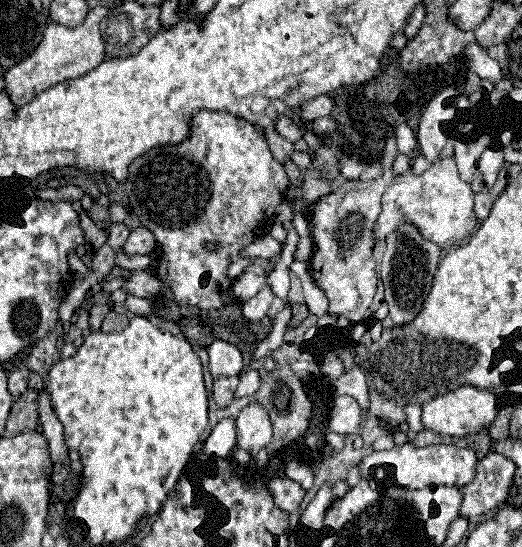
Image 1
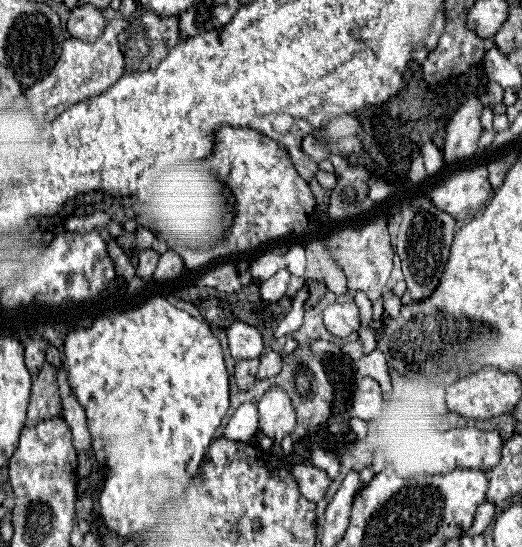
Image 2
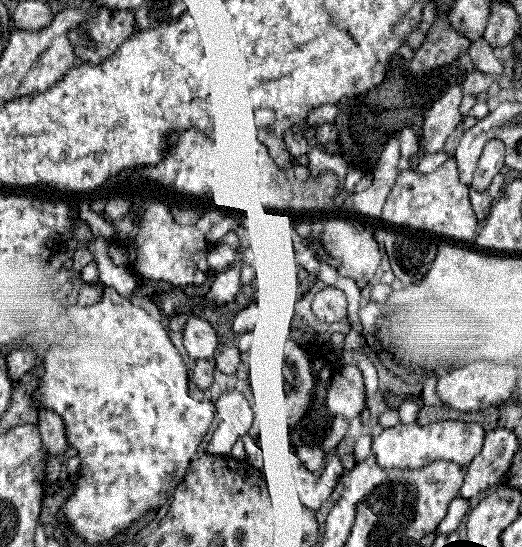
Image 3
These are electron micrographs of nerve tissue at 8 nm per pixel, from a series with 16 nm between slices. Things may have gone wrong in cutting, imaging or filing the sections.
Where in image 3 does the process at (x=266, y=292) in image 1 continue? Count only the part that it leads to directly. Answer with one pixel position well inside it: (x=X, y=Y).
(x=225, y=286)

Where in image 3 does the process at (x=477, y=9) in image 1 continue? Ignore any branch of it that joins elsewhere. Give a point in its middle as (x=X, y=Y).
(x=470, y=14)

